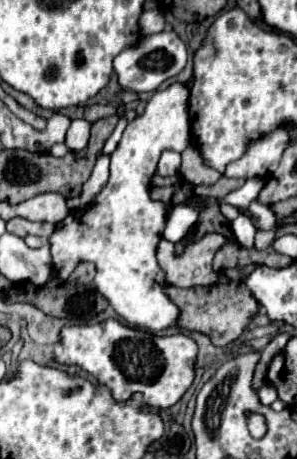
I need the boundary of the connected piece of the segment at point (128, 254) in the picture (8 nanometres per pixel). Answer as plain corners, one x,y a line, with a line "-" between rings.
179,83
151,97
145,113
127,125
111,155
111,177
107,187
91,205
71,211
49,239
53,269
61,281
67,281
75,269
75,261
93,261
97,265
97,291
109,299
117,315
129,325
149,331
169,329
179,323
179,307
175,307
165,293
167,281
155,259
168,212
163,203
149,197
149,191
161,153
167,149
183,151
191,143
187,99
189,89

